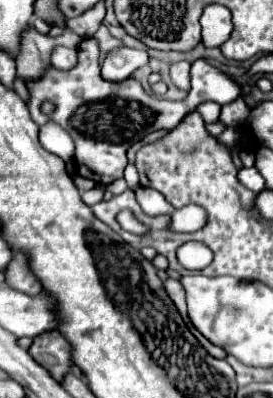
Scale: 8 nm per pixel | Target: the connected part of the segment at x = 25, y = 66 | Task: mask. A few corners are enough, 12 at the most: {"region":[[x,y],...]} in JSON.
{"region":[[29,28],[17,58],[17,78],[41,80],[57,46],[77,48],[81,38],[39,34]]}

